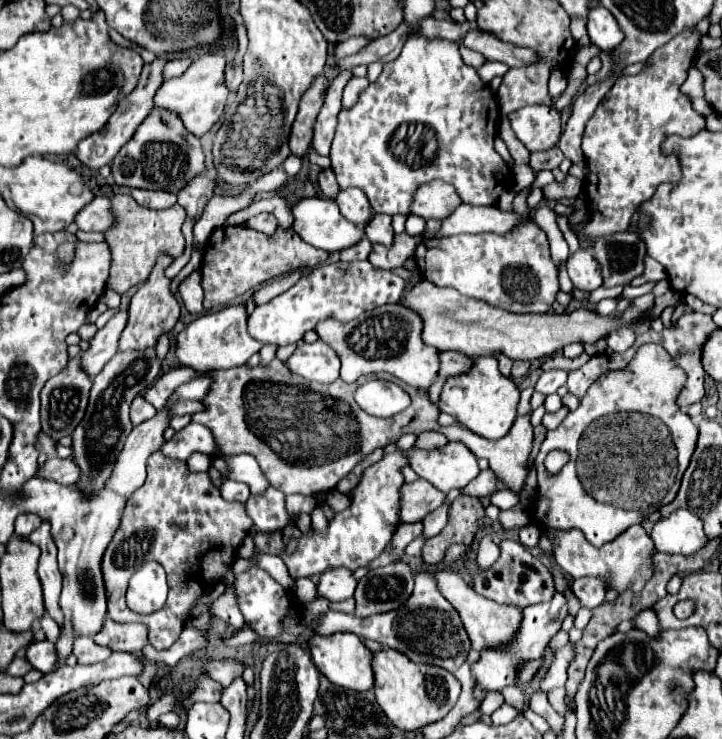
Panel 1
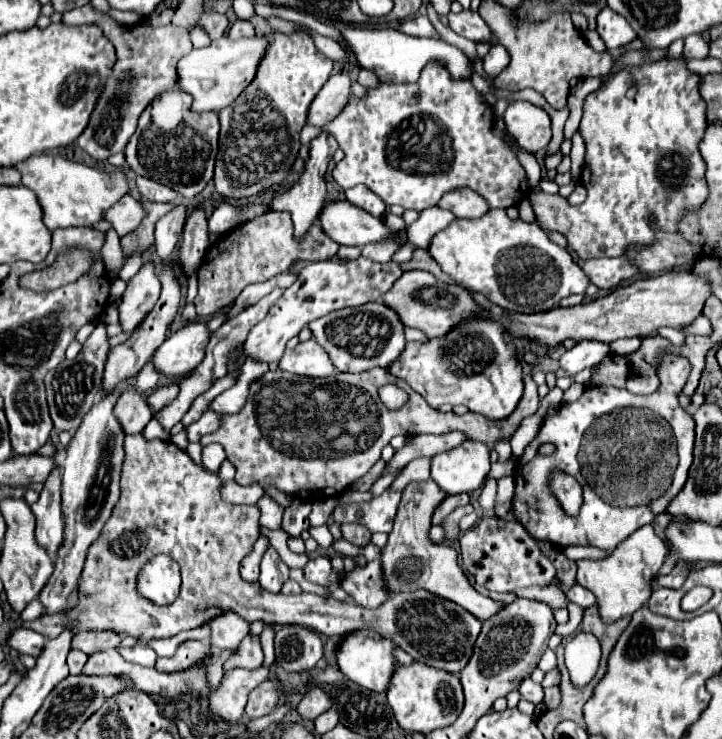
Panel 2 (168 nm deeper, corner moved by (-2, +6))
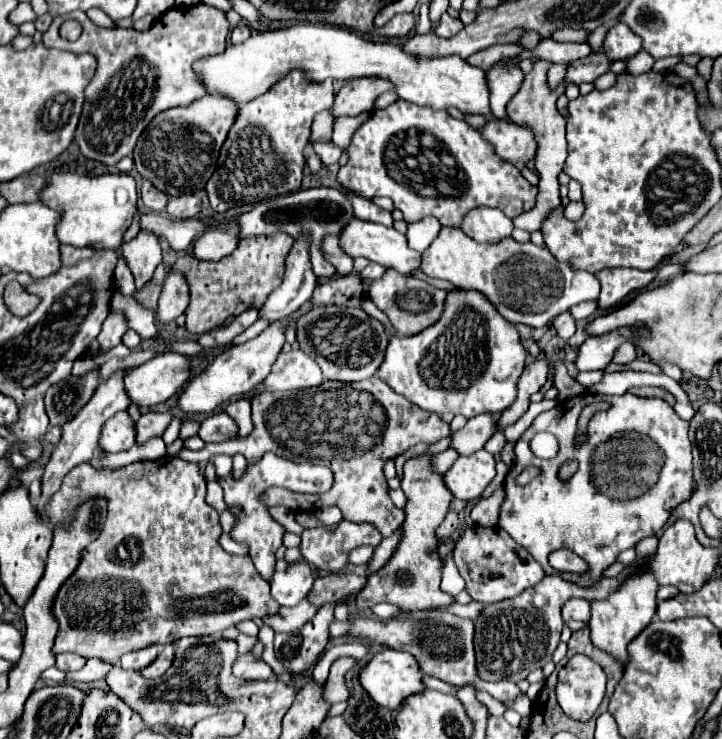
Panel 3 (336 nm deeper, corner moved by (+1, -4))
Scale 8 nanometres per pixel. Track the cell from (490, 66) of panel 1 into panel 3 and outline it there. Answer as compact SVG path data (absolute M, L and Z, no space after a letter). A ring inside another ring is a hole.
M499 61L486 72L486 76L491 110L495 118L507 118L507 102L517 94L525 74L519 67Z

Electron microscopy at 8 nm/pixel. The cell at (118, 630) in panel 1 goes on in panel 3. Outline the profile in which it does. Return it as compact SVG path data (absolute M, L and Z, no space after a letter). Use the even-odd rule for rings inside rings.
M59 654L55 656L55 666L63 672L69 672L69 670L79 670L85 666L85 658L81 658L79 654Z

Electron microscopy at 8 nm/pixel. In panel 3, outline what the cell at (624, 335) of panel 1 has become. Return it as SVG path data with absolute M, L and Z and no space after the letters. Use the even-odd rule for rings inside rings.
M623 344L621 350L617 350L617 354L613 356L613 364L629 364L635 360L635 346L633 344Z

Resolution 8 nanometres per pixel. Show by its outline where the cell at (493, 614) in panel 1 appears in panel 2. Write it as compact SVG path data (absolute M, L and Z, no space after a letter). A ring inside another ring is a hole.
M434 480L412 482L404 488L398 516L394 520L394 528L390 532L388 544L382 550L382 568L384 568L386 584L392 592L410 592L410 590L424 588L436 596L460 604L474 618L486 622L490 620L490 616L494 616L494 612L502 610L502 604L492 598L486 598L468 582L464 570L458 566L458 556L452 546L440 546L428 540L430 516L444 498L446 492L442 492L442 488L434 484Z

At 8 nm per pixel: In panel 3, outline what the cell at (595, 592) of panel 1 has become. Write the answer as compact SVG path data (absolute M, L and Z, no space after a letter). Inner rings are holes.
M573 598L573 600L565 602L565 606L563 606L563 620L565 622L569 622L569 620L587 622L587 618L589 618L589 602L587 600Z

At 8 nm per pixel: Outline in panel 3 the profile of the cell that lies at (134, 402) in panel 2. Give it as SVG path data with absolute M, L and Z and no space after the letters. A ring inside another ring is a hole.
M119 412L111 420L107 420L99 438L99 448L105 454L129 450L133 444L135 444L135 424L127 412Z

